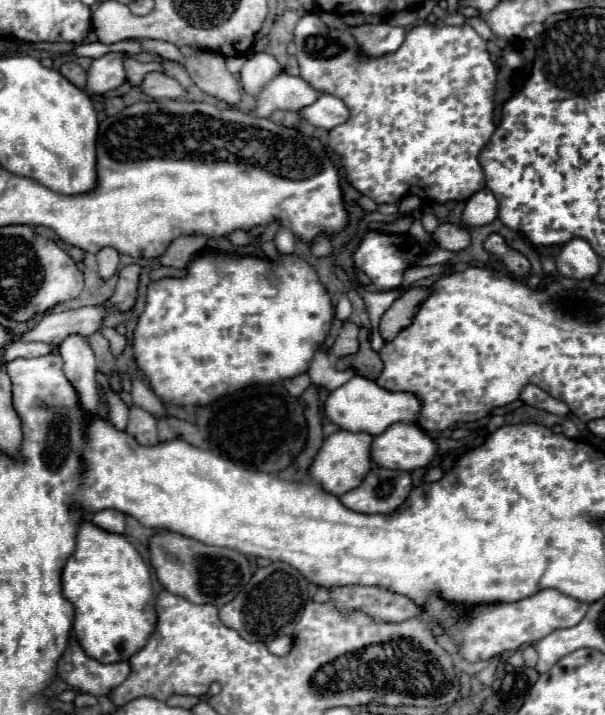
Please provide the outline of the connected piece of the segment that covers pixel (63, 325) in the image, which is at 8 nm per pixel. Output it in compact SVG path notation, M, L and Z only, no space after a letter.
M88 306L78 310L68 310L62 314L46 314L34 330L24 334L20 340L24 342L46 342L46 344L60 344L68 334L84 334L84 338L90 338L94 332L98 332L100 326L118 326L128 320L128 314L120 318L112 308L106 310L104 306Z

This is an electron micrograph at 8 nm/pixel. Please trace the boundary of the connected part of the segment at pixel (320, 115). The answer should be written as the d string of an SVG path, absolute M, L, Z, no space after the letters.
M320 94L320 98L312 102L312 106L304 106L304 110L300 110L298 114L312 126L330 130L348 118L348 108L340 98L330 94Z

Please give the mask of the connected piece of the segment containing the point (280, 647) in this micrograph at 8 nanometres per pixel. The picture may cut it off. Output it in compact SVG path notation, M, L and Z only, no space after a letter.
M276 636L270 644L268 644L268 650L276 656L286 656L292 648L292 638L290 636Z

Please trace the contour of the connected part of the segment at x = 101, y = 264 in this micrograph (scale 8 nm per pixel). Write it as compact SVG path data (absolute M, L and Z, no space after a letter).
M102 248L98 254L98 278L100 280L108 280L118 272L118 262L120 262L120 254L114 248Z

